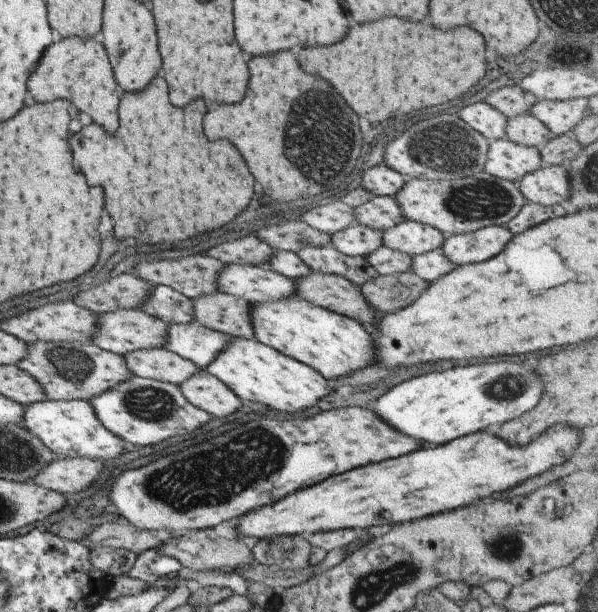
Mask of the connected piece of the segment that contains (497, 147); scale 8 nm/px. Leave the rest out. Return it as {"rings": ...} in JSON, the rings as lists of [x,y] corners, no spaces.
{"rings":[[[508,138],[492,140],[489,144],[484,168],[487,173],[518,184],[525,175],[541,168],[542,156],[538,147],[528,147]]]}

